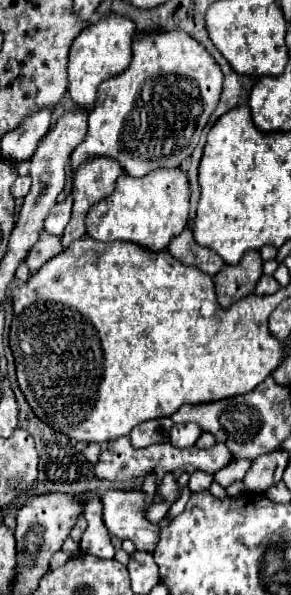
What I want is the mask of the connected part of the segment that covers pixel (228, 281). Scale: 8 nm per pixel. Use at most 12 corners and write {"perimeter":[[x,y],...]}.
{"perimeter":[[258,251],[214,275],[222,309],[254,291],[262,275]]}

